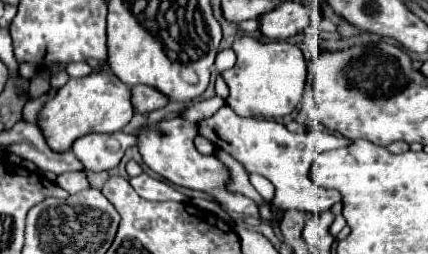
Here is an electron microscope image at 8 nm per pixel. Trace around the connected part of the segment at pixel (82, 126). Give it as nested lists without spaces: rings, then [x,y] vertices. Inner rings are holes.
[[[91,73],[81,79],[69,79],[51,99],[47,99],[37,115],[37,127],[53,151],[65,153],[75,139],[87,133],[115,133],[123,129],[131,117],[133,107],[129,101],[129,87],[113,73]]]

